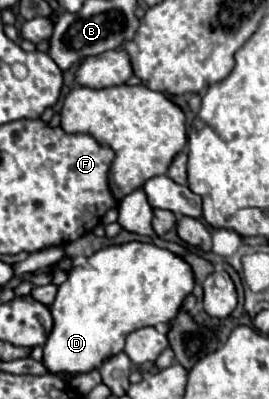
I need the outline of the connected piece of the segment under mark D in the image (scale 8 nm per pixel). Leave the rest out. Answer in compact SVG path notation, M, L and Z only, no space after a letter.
M129 242L129 244L109 246L109 248L103 248L103 250L95 252L95 254L87 260L85 266L73 268L73 272L69 272L67 280L59 286L57 298L55 298L55 302L51 304L53 330L51 330L51 334L49 334L49 338L47 338L45 346L43 346L43 366L45 366L51 374L55 374L55 376L59 376L61 372L67 372L67 374L87 374L87 372L91 372L91 370L99 370L99 366L101 366L109 356L115 356L115 354L121 352L121 348L125 346L125 338L127 338L131 332L135 332L135 330L139 330L139 328L145 328L145 326L157 326L157 324L167 324L167 322L171 322L171 320L177 316L179 308L183 306L185 296L193 290L193 284L195 284L195 280L193 280L193 272L191 272L191 268L189 268L189 264L187 264L183 258L179 258L177 254L173 254L173 252L169 252L169 250L163 250L163 248L155 246L155 244Z

